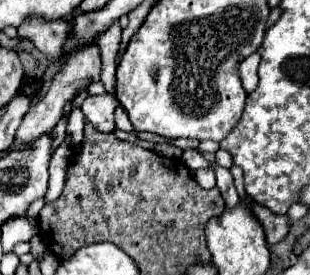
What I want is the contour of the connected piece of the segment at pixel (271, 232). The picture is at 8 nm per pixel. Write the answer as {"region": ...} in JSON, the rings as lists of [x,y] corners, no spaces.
{"region":[[[255,202],[251,204],[251,208],[253,208],[253,214],[259,218],[259,222],[261,222],[263,228],[265,228],[267,244],[277,244],[277,242],[281,242],[281,240],[287,236],[289,226],[291,226],[291,222],[289,222],[287,216],[271,214],[271,210],[265,210],[263,206],[259,206],[259,204],[255,204]]]}

